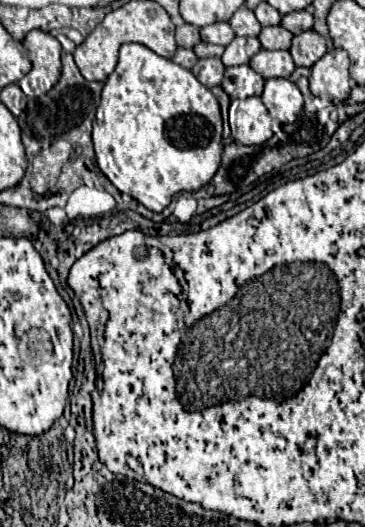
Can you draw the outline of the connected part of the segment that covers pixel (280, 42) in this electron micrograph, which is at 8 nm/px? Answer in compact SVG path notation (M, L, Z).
M282 25L276 27L262 27L258 39L262 43L264 49L290 49L290 41L292 41L292 33L286 31Z

